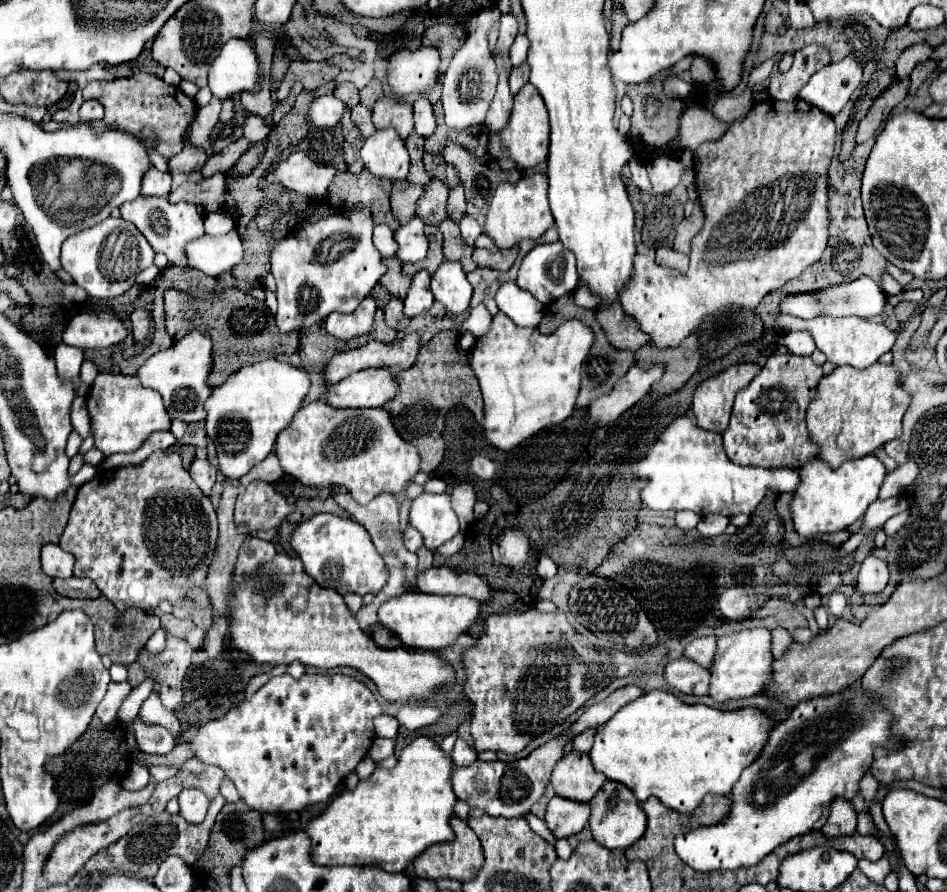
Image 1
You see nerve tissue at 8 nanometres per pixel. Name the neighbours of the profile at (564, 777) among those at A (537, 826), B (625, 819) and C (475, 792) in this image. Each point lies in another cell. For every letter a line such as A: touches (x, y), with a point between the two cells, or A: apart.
A: apart
B: touches (598, 790)
C: touches (555, 764)

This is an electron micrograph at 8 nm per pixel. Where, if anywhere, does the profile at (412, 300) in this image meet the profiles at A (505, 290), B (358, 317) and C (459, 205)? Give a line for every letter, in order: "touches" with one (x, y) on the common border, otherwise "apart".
A: apart
B: apart
C: apart

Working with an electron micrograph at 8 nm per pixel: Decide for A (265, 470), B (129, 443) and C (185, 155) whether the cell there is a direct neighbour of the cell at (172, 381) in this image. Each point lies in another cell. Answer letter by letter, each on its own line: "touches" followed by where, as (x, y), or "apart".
A: apart
B: touches (157, 392)
C: apart

